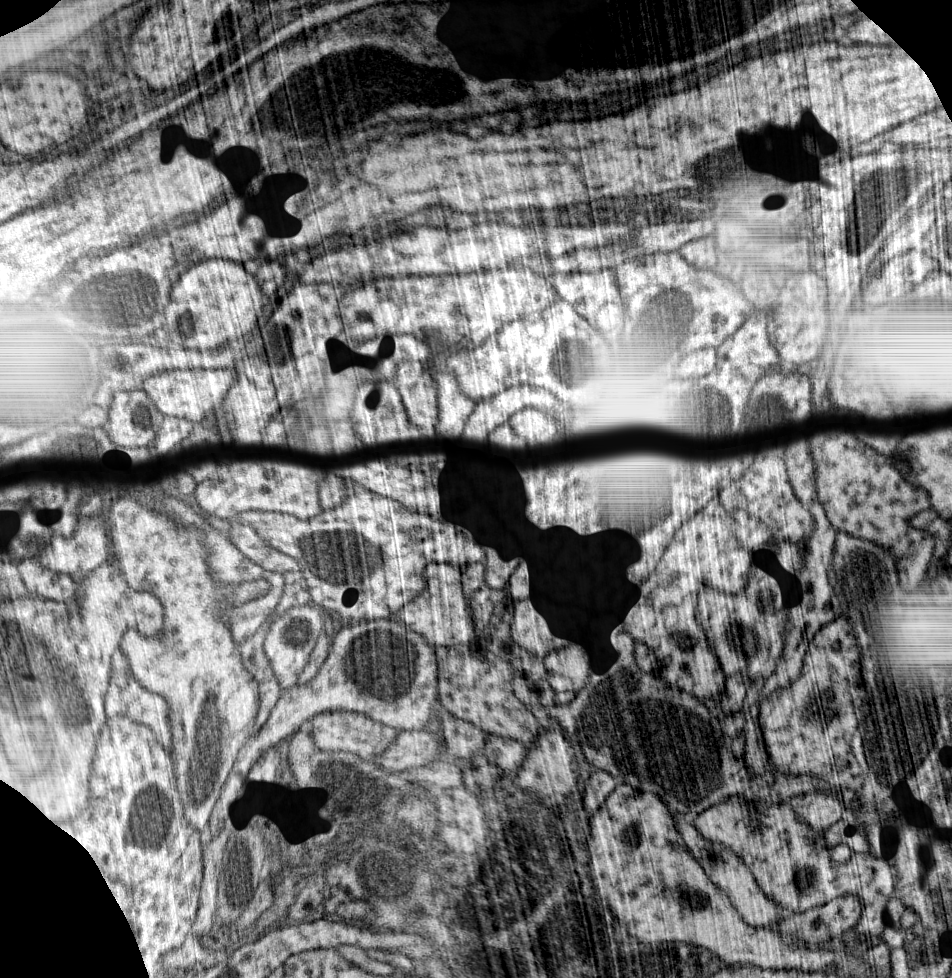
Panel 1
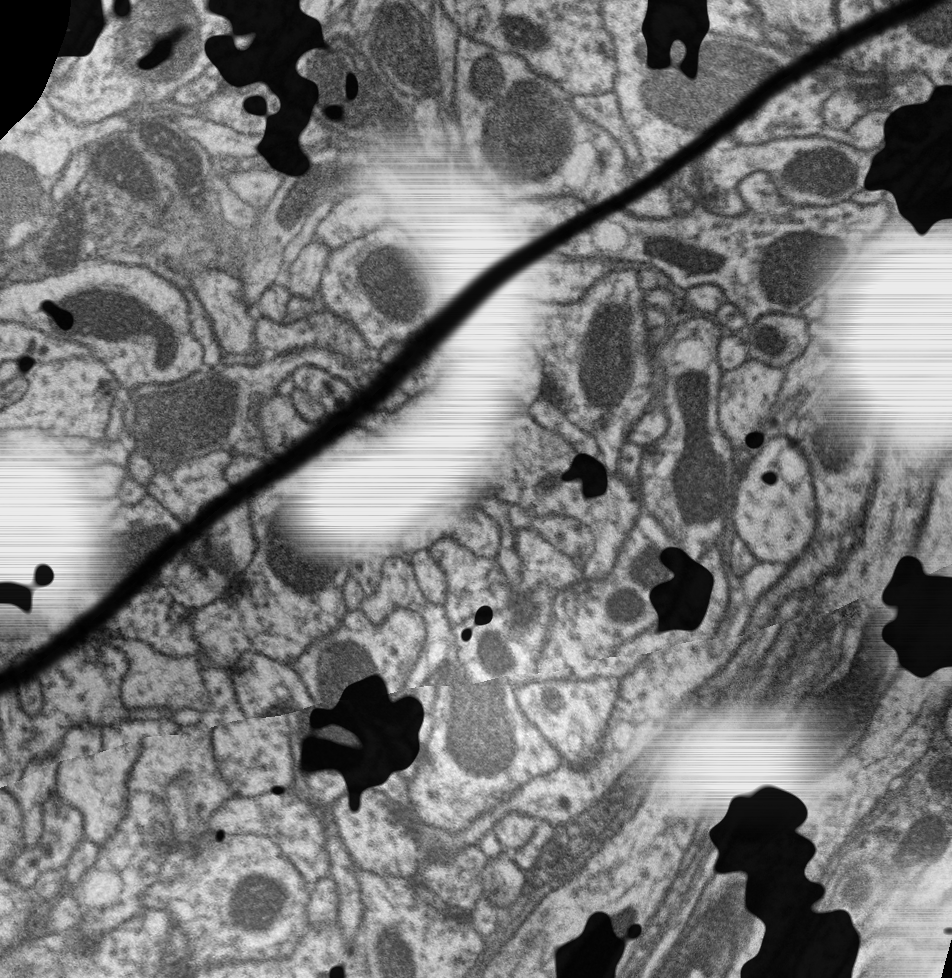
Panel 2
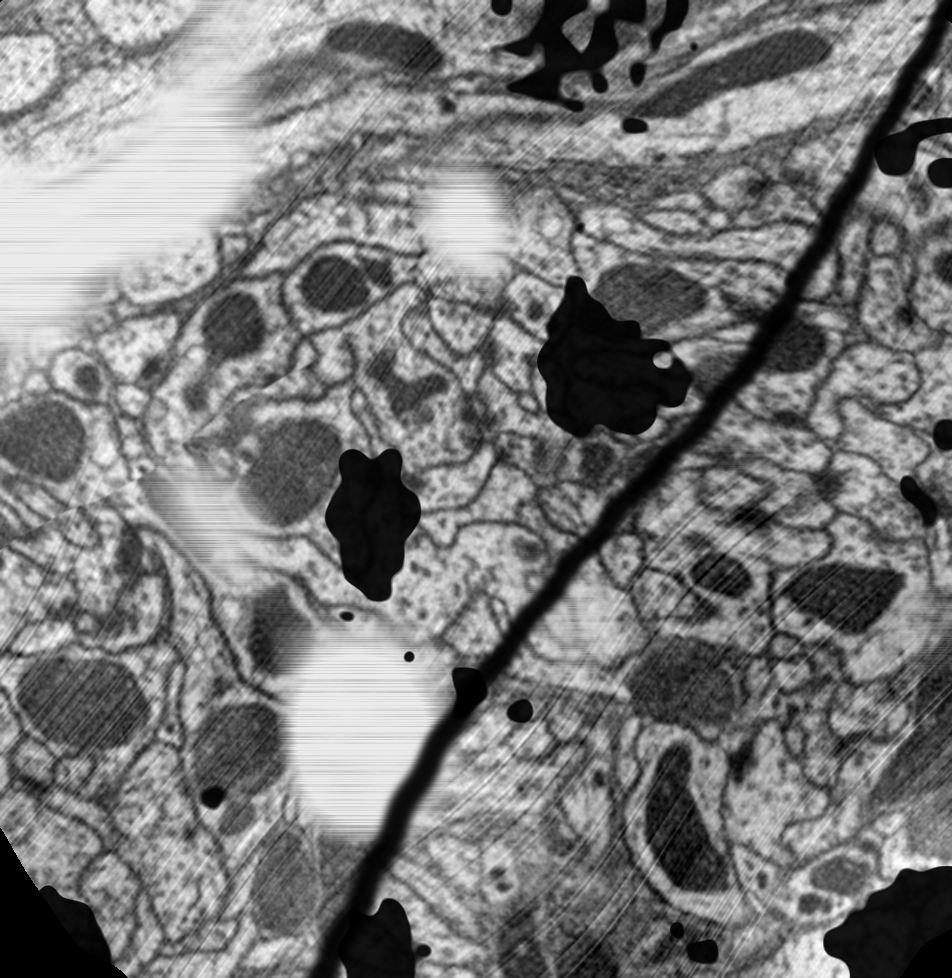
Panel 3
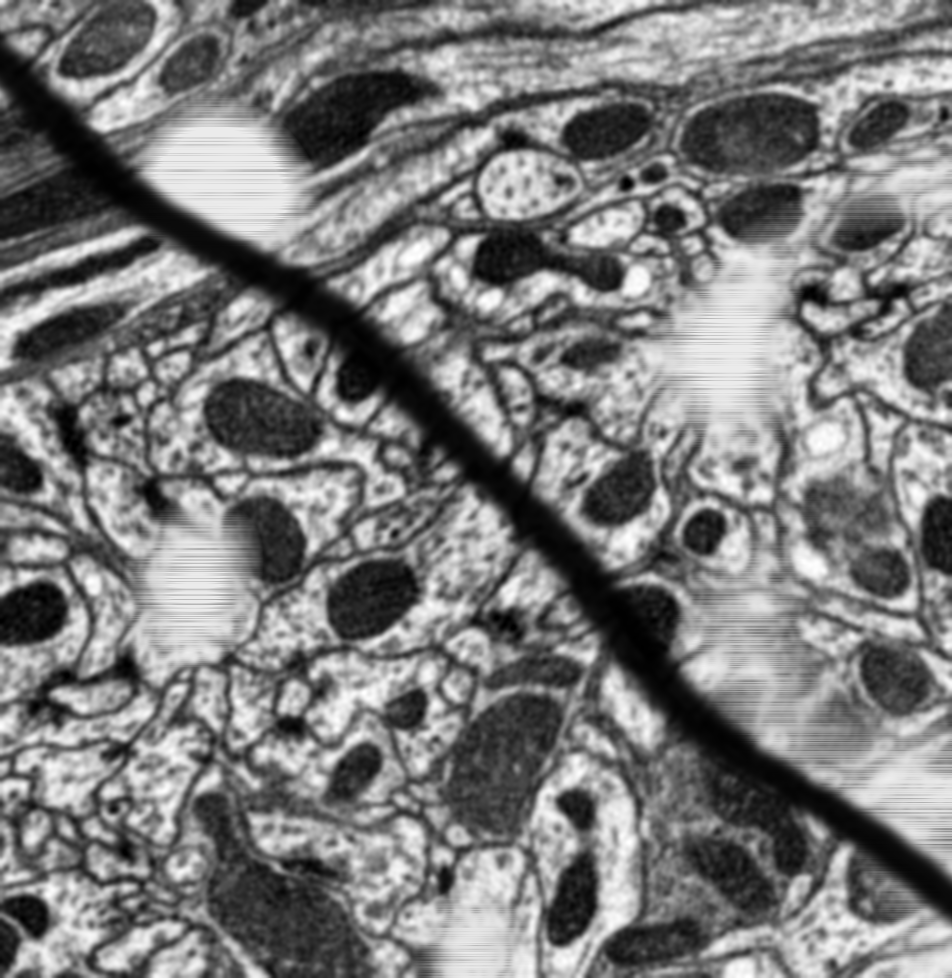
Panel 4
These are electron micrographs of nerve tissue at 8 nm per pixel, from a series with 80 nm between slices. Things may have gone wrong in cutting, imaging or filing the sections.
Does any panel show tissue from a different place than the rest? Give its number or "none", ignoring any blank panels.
none

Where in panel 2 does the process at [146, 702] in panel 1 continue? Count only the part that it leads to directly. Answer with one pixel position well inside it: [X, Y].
[602, 111]

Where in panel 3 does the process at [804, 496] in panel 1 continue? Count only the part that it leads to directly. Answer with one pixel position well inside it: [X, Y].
[896, 448]

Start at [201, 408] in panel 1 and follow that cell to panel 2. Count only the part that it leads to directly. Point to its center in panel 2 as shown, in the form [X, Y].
[746, 396]

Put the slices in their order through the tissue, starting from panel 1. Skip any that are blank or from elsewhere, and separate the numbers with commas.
1, 4, 2, 3

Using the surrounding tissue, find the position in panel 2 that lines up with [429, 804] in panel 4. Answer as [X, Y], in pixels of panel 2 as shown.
[131, 473]

